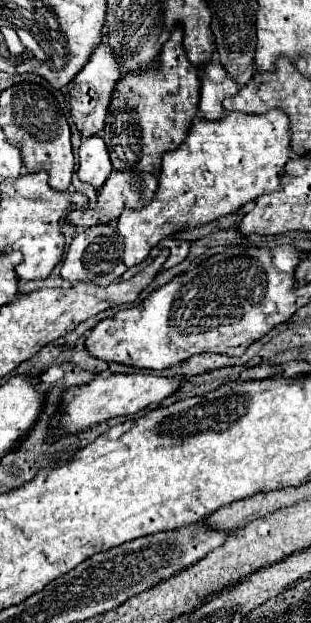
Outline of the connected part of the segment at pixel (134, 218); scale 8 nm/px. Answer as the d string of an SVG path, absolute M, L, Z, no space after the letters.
M279 109L267 111L265 115L249 115L241 111L231 111L217 121L207 121L203 117L195 119L181 147L167 151L163 155L159 187L155 191L153 201L149 201L141 209L123 211L121 217L117 219L117 233L123 237L123 243L125 243L125 249L123 249L125 265L127 267L139 265L161 239L169 237L175 231L181 231L189 225L205 225L209 221L215 221L227 213L237 211L239 207L257 199L259 195L279 189L279 173L289 161L289 147L291 147L289 139L291 139L289 119Z

